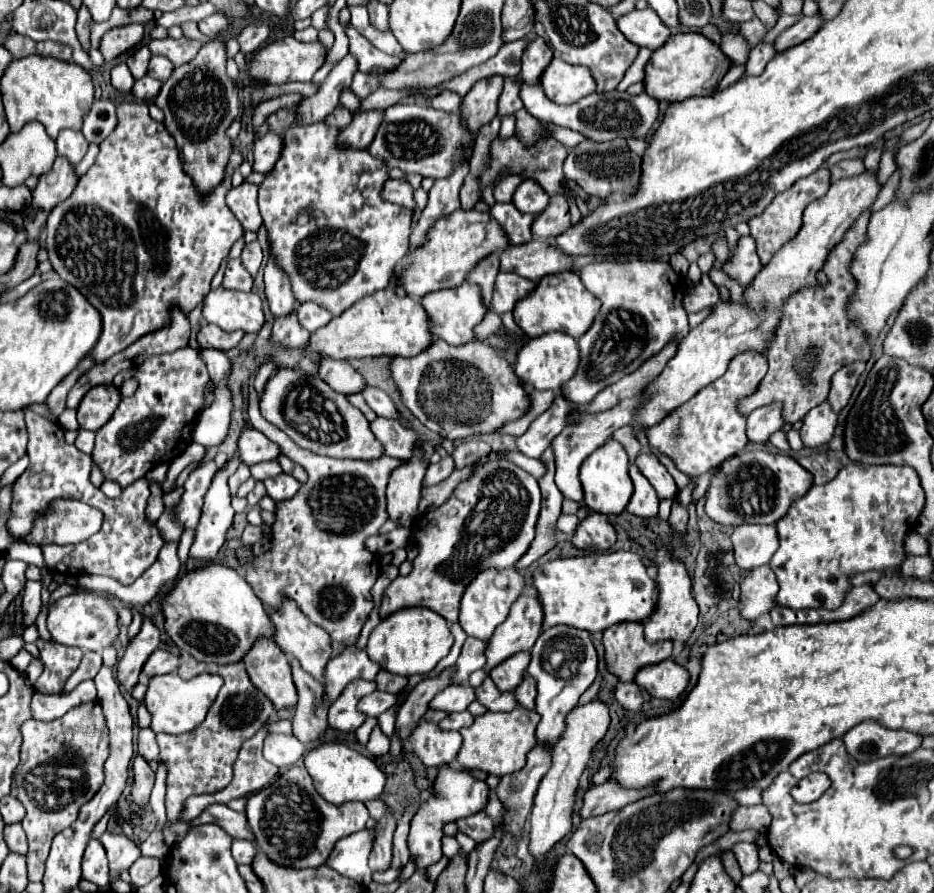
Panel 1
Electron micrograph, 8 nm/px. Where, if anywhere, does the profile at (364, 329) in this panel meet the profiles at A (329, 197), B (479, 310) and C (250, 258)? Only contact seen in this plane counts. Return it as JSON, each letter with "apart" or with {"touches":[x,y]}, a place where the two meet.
{"A":{"touches":[361,298]},"B":{"touches":[428,318]},"C":"apart"}

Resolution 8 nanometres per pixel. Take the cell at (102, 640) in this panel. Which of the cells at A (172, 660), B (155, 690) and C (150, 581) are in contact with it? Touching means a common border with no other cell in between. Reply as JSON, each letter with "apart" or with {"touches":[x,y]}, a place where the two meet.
{"A":"apart","B":"apart","C":{"touches":[99,594]}}

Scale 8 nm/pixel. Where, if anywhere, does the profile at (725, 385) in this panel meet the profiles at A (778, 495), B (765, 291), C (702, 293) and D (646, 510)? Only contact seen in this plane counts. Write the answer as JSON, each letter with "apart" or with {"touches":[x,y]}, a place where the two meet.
{"A":{"touches":[730,457]},"B":{"touches":[708,385]},"C":"apart","D":"apart"}

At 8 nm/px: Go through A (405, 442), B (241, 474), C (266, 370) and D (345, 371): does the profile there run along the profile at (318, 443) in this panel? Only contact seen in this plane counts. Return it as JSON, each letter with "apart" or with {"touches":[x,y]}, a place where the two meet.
{"A":{"touches":[376,437]},"B":"apart","C":{"touches":[266,383]},"D":{"touches":[331,386]}}

